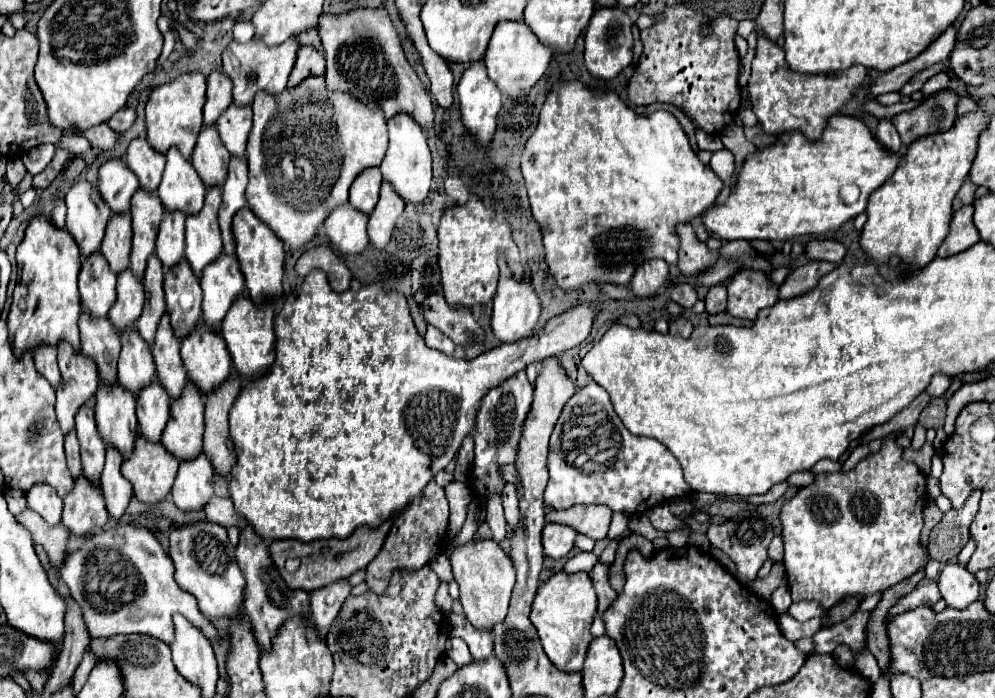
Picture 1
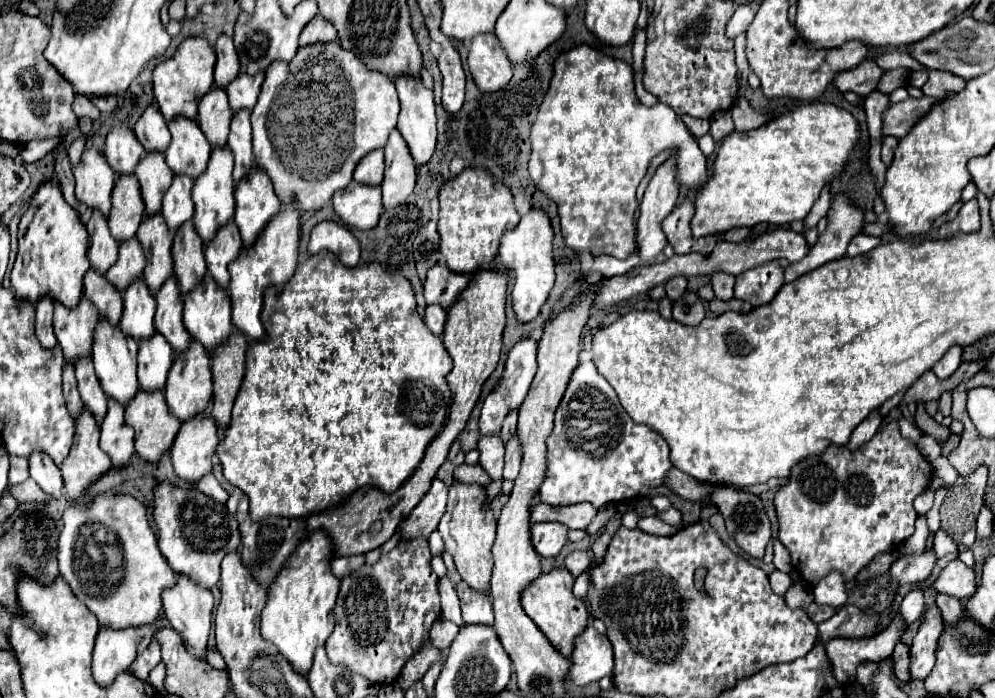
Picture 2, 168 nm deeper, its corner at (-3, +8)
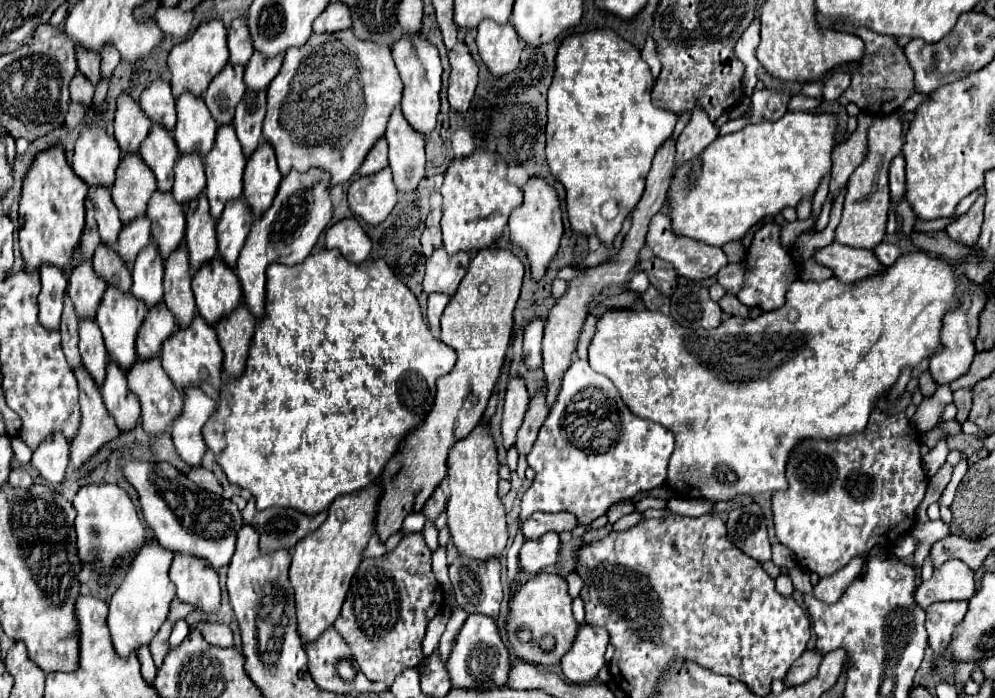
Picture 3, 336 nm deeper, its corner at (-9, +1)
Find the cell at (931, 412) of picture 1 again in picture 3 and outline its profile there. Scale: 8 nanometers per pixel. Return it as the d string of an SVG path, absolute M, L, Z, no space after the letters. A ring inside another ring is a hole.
M958 389L958 391L954 391L954 403L958 407L956 421L964 423L968 419L970 409L972 409L972 391L970 389Z

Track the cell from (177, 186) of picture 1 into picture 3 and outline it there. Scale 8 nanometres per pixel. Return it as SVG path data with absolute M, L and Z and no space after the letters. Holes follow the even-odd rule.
M186 91L176 101L178 123L174 139L180 153L200 153L202 157L212 149L218 123L212 119L202 97Z

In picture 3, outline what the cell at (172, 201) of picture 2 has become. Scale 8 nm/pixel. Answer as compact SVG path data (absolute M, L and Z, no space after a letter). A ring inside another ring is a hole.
M196 153L180 155L174 167L174 189L172 195L178 203L188 203L200 195L206 187L204 175L204 159Z

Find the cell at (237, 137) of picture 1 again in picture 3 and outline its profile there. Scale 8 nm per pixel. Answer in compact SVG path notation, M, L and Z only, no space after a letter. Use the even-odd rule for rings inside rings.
M254 51L250 61L246 63L244 81L248 89L266 89L270 81L278 75L284 61L284 53L276 57L264 57L260 51Z

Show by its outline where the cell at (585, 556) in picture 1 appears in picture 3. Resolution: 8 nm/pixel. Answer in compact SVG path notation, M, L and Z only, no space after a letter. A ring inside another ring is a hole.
M570 573L570 575L566 577L566 583L568 583L568 593L570 593L570 597L576 599L576 597L580 595L580 589L582 589L582 579L580 579L580 575Z

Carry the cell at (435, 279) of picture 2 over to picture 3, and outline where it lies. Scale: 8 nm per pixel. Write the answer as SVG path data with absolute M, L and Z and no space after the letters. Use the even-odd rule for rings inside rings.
M436 247L430 259L426 261L426 277L424 277L424 289L426 293L446 293L454 295L456 287L460 285L464 273L468 271L470 253L456 253L448 255L444 247Z

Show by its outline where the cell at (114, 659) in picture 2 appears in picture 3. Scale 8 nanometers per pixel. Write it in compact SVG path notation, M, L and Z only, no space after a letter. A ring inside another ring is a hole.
M154 537L146 539L146 543L138 549L136 557L132 559L132 565L126 569L124 579L116 587L110 599L108 627L118 655L130 655L132 651L138 651L144 643L150 643L160 625L166 621L170 601L176 595L176 587L168 577L172 557L172 551L160 547L160 543Z

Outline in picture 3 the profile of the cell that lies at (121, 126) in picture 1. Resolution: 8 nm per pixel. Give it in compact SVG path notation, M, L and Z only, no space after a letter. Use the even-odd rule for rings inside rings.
M78 47L76 51L78 51L76 53L78 55L78 69L84 71L84 75L88 75L96 85L100 79L100 55L96 51L88 51L84 47Z

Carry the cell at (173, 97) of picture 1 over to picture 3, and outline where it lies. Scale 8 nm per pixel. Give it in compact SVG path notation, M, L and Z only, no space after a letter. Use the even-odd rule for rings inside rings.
M210 19L192 33L186 41L174 45L168 57L168 67L172 71L172 93L180 97L184 91L192 91L194 95L202 95L208 87L208 83L214 79L214 75L220 73L224 63L228 63L230 53L228 53L228 31L220 19Z

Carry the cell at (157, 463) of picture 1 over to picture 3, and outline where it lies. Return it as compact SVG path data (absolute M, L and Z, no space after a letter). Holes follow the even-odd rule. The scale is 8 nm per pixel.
M136 357L134 365L128 369L126 377L128 377L130 391L134 391L138 395L138 399L140 399L144 431L156 435L156 433L162 433L162 431L170 429L170 425L176 419L176 415L182 411L182 393L174 387L172 379L162 369L160 357L152 357L152 359L138 359Z

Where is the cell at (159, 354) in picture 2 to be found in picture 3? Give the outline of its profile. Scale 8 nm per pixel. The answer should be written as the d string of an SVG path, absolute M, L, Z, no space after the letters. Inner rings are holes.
M164 303L152 307L146 313L144 323L140 325L140 331L138 331L138 337L136 337L138 355L142 359L150 359L150 357L158 355L164 339L168 339L168 335L172 335L176 331L176 327L178 327L176 319Z

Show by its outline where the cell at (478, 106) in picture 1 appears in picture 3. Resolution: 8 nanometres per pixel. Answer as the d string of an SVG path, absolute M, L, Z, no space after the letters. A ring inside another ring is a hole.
M484 19L478 25L476 45L480 57L494 77L508 75L520 63L522 47L518 41L518 33L510 21L506 25L500 25L492 19Z

